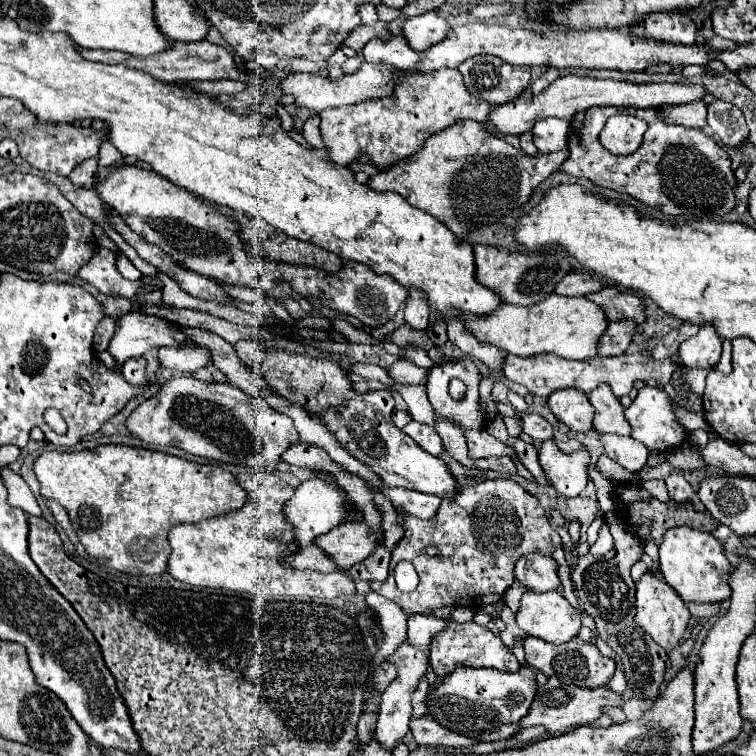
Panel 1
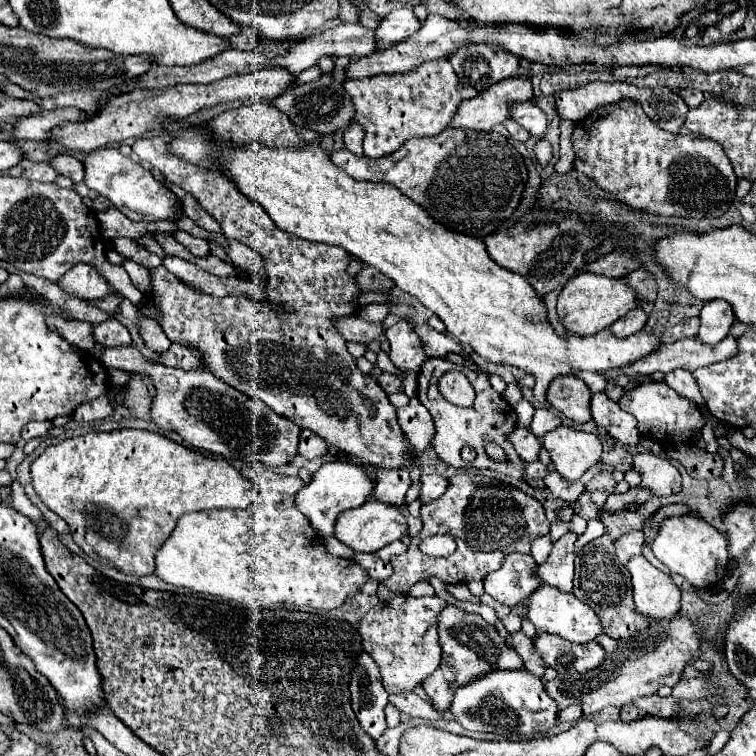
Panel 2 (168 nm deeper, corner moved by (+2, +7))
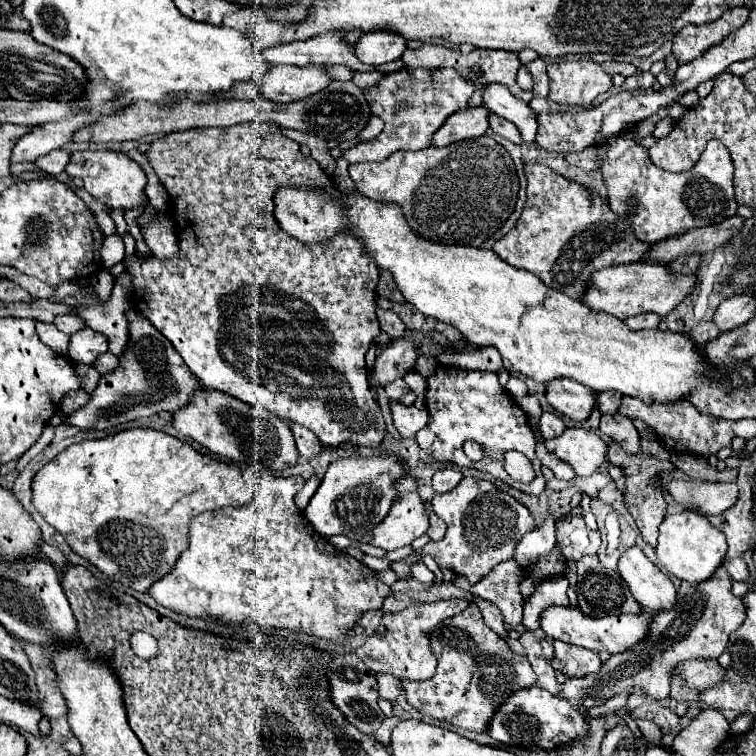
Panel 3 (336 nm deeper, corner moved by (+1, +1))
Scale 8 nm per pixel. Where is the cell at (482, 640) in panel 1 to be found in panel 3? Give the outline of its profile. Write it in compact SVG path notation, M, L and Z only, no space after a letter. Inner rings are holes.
M476 603L462 613L438 623L430 633L430 649L438 659L434 677L426 681L402 679L406 701L420 713L446 721L454 727L484 733L494 711L514 693L536 683L536 675L526 657L516 655L508 643L494 633L480 615Z

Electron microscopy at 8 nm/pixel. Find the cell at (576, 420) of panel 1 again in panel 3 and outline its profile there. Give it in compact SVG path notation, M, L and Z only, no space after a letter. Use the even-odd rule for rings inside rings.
M554 379L546 383L546 399L558 413L572 421L586 421L596 403L596 391L590 391L590 387L582 387L572 379Z

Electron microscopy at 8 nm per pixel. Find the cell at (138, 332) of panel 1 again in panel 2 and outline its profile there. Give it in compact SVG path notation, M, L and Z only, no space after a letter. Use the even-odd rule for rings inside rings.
M109 319L105 323L93 325L93 337L103 347L125 347L131 345L131 335L123 323L117 319Z

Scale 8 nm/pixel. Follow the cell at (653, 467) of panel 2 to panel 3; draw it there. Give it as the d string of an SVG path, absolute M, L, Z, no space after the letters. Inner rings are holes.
M672 481L668 485L670 495L682 507L700 511L704 515L722 515L738 499L736 483L690 483Z

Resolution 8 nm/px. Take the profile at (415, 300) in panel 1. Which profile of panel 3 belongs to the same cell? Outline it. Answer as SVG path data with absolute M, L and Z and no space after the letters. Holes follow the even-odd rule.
M394 339L390 347L386 347L374 361L370 371L370 387L384 387L408 371L414 369L414 361L418 357L418 349L408 339Z

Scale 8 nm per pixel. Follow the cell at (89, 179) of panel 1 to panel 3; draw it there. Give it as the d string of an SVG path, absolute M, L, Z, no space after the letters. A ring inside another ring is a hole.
M56 149L56 151L50 151L46 155L42 155L42 159L36 159L34 163L46 171L46 173L52 173L52 175L58 175L60 171L64 171L66 163L70 161L70 153L64 151L64 149Z

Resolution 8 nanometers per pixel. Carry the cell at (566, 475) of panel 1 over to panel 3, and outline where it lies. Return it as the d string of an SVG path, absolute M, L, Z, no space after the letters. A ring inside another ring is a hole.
M570 427L560 437L546 441L548 451L572 465L576 475L588 477L606 461L606 441L594 431Z

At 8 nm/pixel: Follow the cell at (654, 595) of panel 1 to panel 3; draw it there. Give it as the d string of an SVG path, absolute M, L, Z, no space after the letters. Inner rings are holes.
M640 547L626 549L618 559L618 573L628 583L642 609L664 611L676 603L676 587Z

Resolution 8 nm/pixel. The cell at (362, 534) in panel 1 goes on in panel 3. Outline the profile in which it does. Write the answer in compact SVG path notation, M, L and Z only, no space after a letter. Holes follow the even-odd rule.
M402 493L392 505L386 519L374 529L372 545L386 551L410 545L414 539L422 537L428 529L428 513L424 501L418 493Z

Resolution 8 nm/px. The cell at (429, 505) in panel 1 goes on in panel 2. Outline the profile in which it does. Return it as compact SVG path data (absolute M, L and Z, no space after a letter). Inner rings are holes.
M421 475L419 479L419 501L421 503L429 503L437 497L443 495L443 491L447 489L447 479L441 475Z

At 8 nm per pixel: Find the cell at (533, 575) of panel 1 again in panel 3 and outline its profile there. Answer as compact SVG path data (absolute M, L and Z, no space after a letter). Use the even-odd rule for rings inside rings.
M508 559L506 563L498 563L498 567L494 567L494 571L486 575L486 579L480 579L474 585L469 585L464 576L457 575L452 584L472 595L492 601L502 611L506 627L514 629L522 625L522 595L518 591L522 579L522 567L514 559Z

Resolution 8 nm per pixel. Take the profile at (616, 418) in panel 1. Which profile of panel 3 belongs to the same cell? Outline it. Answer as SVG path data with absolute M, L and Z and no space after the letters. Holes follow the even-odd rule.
M622 413L602 415L600 431L604 435L608 435L612 441L618 441L626 453L638 453L640 451L640 435L638 435L630 417L626 417Z

